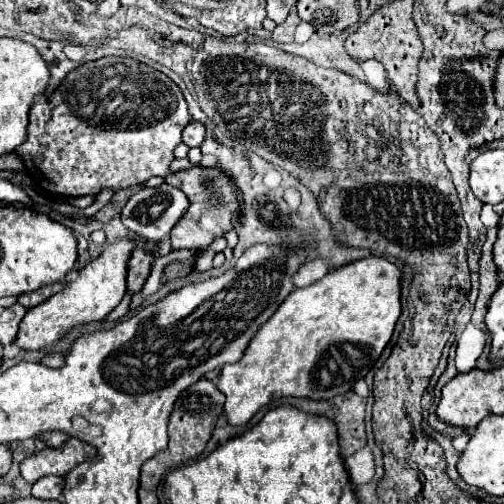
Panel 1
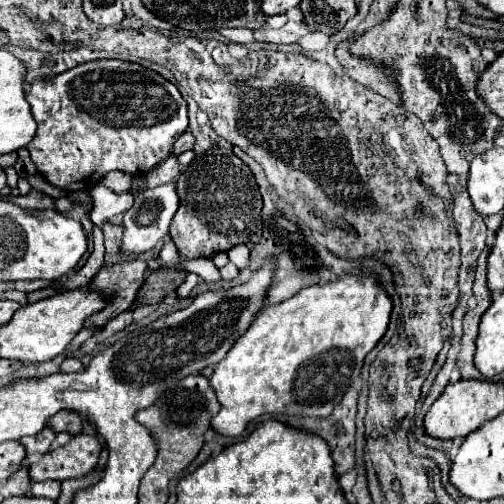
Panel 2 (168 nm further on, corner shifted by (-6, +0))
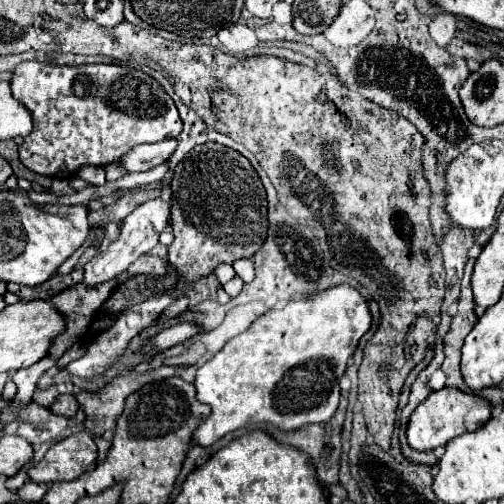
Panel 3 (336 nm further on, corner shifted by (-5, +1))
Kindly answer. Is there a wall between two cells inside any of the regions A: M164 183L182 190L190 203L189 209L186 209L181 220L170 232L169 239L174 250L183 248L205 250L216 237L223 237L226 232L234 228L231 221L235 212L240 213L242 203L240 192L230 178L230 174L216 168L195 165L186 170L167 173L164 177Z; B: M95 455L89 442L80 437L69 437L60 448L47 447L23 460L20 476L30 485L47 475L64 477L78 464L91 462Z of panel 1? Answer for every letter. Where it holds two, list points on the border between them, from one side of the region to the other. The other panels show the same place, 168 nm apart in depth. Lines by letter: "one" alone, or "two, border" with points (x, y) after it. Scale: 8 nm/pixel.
A: one
B: one

